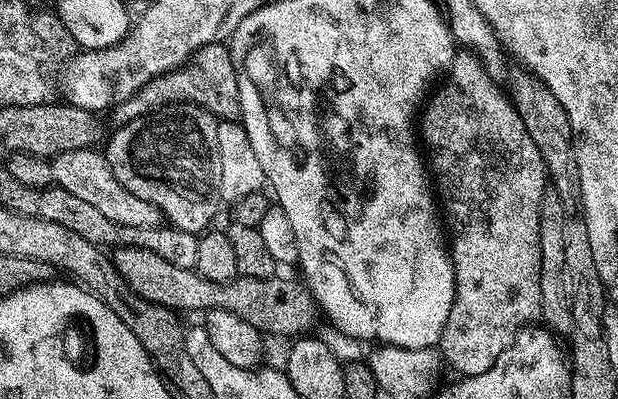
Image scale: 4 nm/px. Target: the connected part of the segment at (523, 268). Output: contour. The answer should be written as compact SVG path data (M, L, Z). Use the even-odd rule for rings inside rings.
M469 52L456 53L445 78L448 82L443 87L440 85L430 95L429 101L421 114L421 142L425 147L430 169L433 171L434 181L437 183L437 194L441 199L442 209L445 211L445 222L449 227L449 253L451 263L455 265L455 299L449 308L449 320L445 320L443 335L439 337L438 349L441 351L442 361L447 366L448 364L451 365L459 373L459 376L472 378L481 372L489 372L489 368L493 368L493 364L497 364L497 356L501 356L501 352L505 348L509 348L509 344L513 344L513 340L520 330L528 324L534 323L541 315L539 209L543 203L543 195L548 193L549 190L549 186L547 186L549 175L547 164L543 161L543 153L537 148L537 144L533 144L521 116L515 110L514 103L505 94L504 97L502 92L495 87L498 86L496 81L487 75L487 70L480 65L478 58Z

